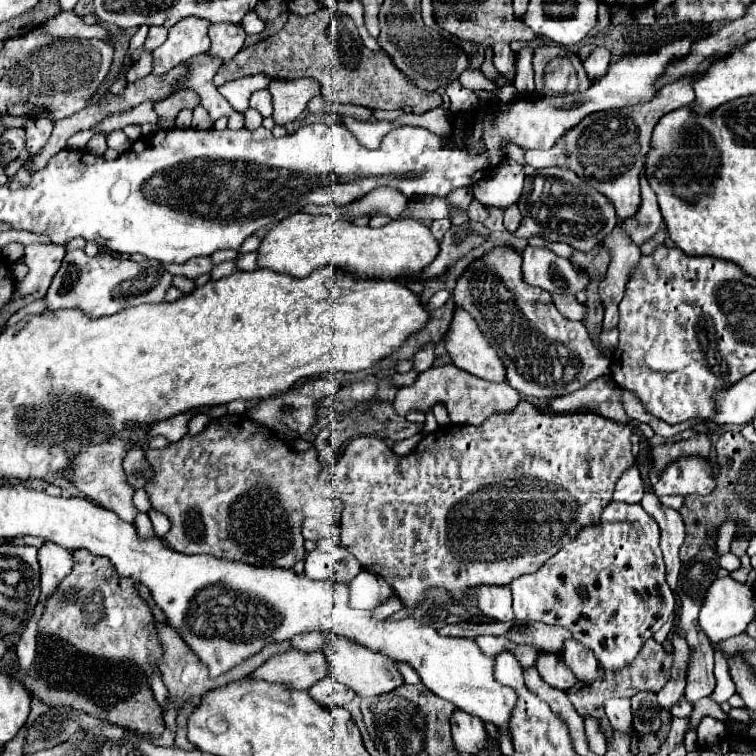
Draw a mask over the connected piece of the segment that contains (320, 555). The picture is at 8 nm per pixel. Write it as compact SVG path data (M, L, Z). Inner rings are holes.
M321 539L305 557L305 577L349 583L361 573L361 563L337 539Z

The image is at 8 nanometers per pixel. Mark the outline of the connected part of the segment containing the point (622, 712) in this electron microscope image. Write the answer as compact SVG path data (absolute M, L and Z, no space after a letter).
M609 699L605 703L605 713L615 731L631 735L633 733L633 715L629 699Z

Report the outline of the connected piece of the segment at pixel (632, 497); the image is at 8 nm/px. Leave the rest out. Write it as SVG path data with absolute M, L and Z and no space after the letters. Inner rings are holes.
M631 465L617 481L613 501L623 501L623 503L641 503L641 497L645 495L645 483L641 479L641 473L637 465Z

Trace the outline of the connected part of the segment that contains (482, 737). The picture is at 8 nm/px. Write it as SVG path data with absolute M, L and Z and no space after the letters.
M457 709L451 717L451 729L453 729L453 743L459 753L477 755L487 747L487 729L485 723L479 717L473 717L461 709Z

